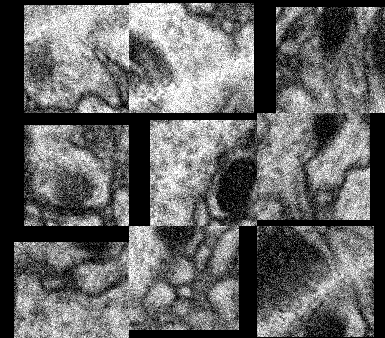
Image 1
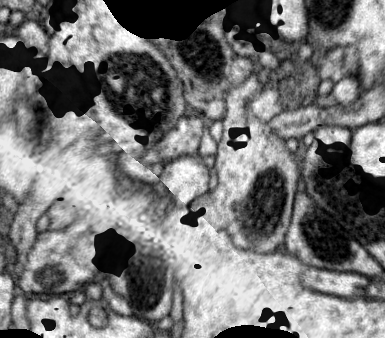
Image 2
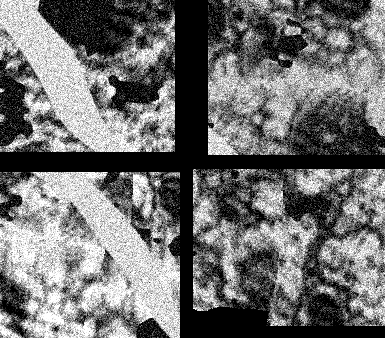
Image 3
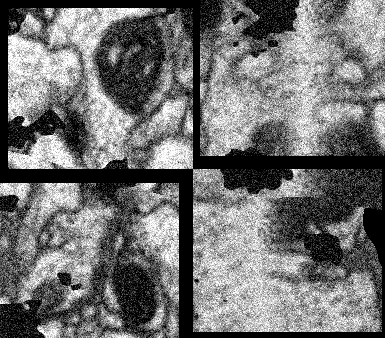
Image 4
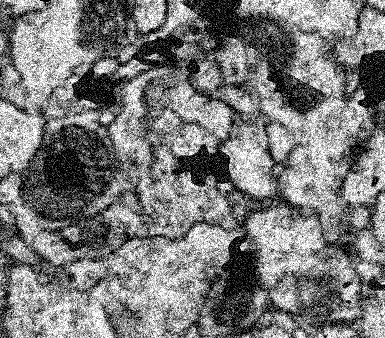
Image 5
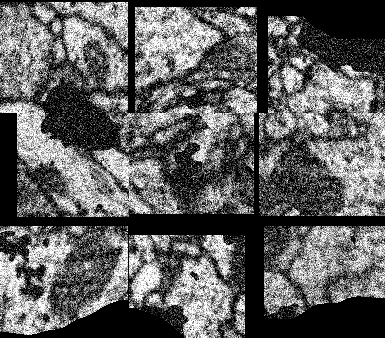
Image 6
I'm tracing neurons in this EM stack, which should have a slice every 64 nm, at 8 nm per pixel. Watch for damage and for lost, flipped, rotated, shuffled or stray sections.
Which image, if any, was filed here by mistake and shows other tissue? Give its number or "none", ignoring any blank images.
6

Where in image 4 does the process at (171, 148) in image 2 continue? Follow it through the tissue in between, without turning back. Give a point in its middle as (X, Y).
(168, 118)

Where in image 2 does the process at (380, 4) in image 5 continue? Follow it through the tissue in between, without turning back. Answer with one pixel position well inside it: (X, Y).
(33, 34)

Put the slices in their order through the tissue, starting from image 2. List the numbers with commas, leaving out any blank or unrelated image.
2, 4, 1, 3, 5

